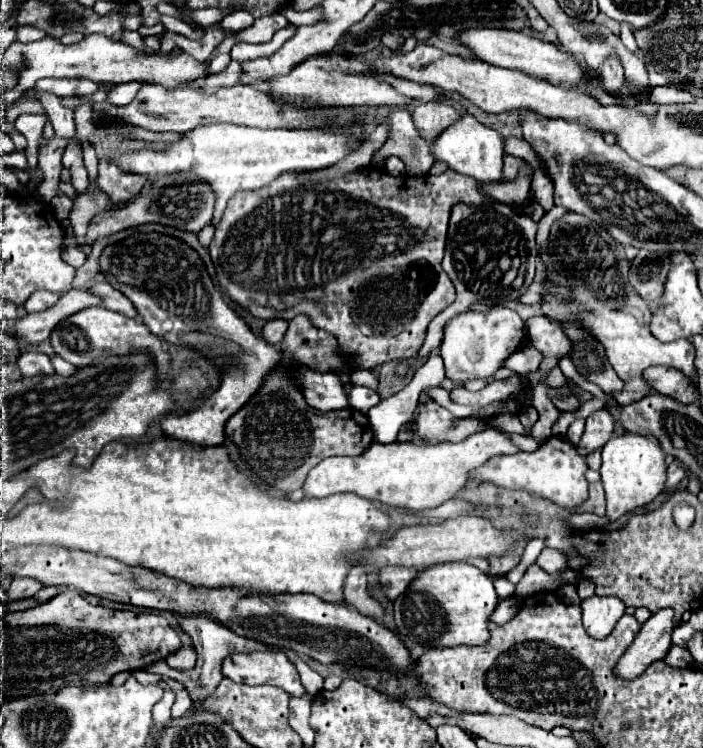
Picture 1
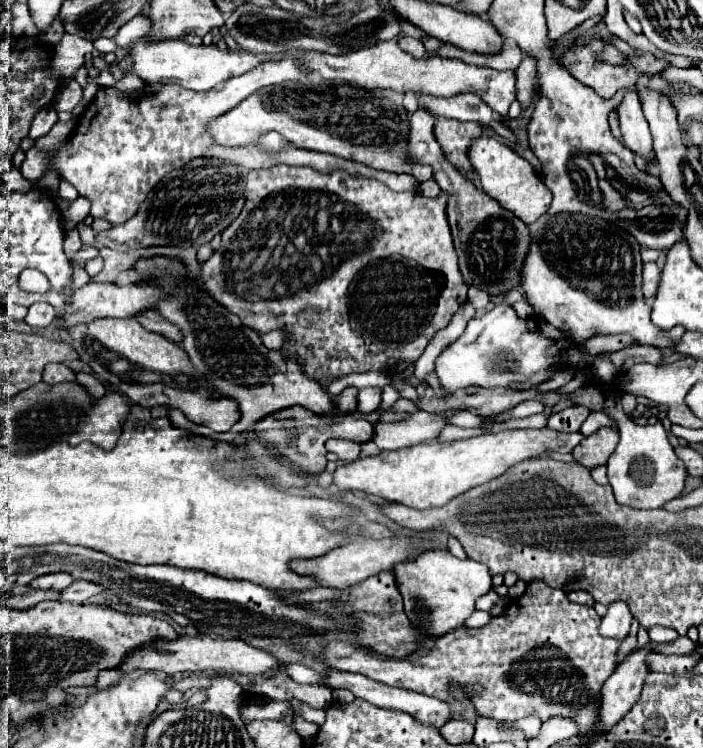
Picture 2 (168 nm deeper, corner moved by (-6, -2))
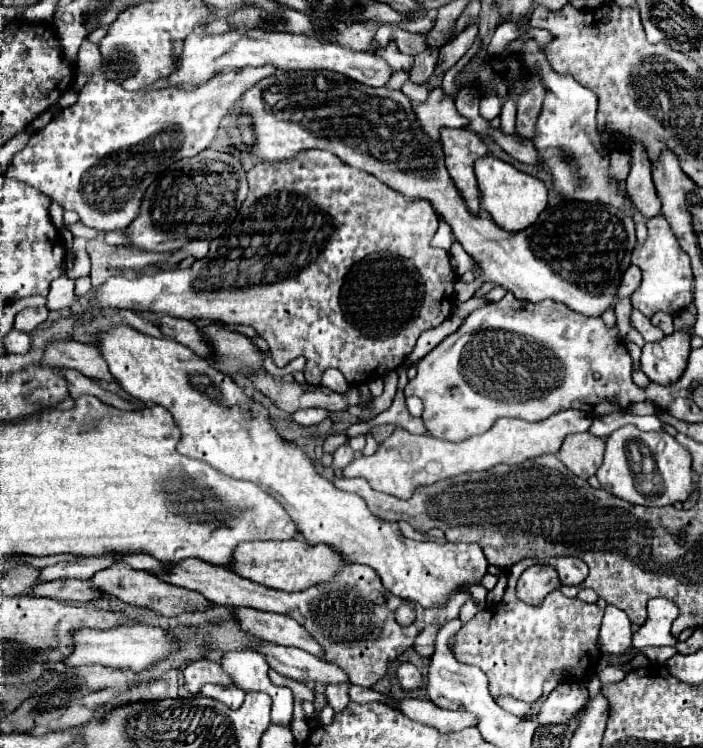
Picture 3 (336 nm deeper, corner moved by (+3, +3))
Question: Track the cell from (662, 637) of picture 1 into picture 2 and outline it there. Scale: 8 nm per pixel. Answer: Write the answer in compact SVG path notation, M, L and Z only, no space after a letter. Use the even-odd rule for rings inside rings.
M649 646L631 652L623 664L617 666L617 670L607 678L601 688L599 724L595 726L595 732L607 732L607 728L613 728L639 700L643 680L649 674L645 656L651 652L653 650Z

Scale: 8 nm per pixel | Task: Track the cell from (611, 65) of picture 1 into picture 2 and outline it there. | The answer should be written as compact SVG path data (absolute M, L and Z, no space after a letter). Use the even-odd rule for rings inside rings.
M627 90L623 102L617 108L619 112L619 120L621 120L621 134L623 134L623 144L643 156L649 164L653 164L655 154L653 154L653 142L651 142L651 132L649 132L649 124L643 116L641 110L641 102L639 96L633 90Z

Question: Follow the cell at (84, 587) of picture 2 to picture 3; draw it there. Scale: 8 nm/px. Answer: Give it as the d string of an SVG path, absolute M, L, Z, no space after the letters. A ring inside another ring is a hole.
M112 565L112 567L104 569L104 571L98 571L96 575L90 577L90 583L98 591L104 591L104 595L114 595L114 597L118 597L118 599L122 599L122 601L126 601L130 605L150 607L150 609L154 609L154 611L158 611L162 615L168 615L168 617L174 617L174 615L178 615L182 611L202 611L202 609L206 609L206 607L212 605L210 601L206 601L196 591L164 583L158 577L150 575L150 573L134 571L134 569L122 567L122 565Z

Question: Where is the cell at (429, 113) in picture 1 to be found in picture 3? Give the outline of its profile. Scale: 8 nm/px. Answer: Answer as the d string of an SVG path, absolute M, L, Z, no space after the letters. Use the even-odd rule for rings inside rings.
M442 127L440 143L442 143L448 173L454 179L456 189L462 193L468 209L474 215L478 215L480 197L478 197L478 185L474 177L474 161L488 153L484 141L466 127L460 129Z

